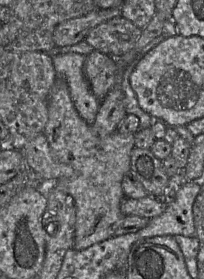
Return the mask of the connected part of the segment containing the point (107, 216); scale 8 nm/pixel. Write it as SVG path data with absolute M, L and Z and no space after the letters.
M59 76L50 92L48 121L43 134L57 160L75 170L74 176L48 184L56 186L74 200L76 220L73 248L84 250L115 236L122 218L126 216L120 210L121 202L125 198L122 180L131 169L131 151L135 148L135 134L115 131L104 138L95 136L91 125L77 112L66 80Z

